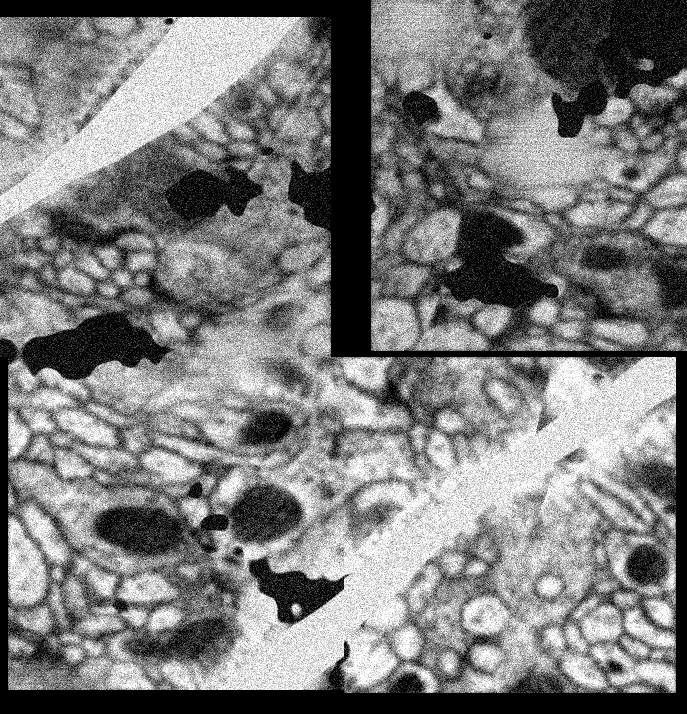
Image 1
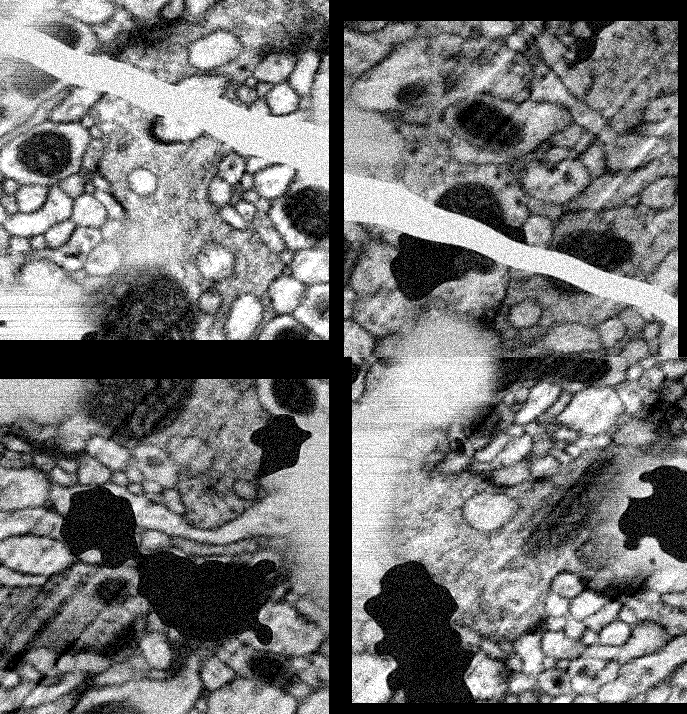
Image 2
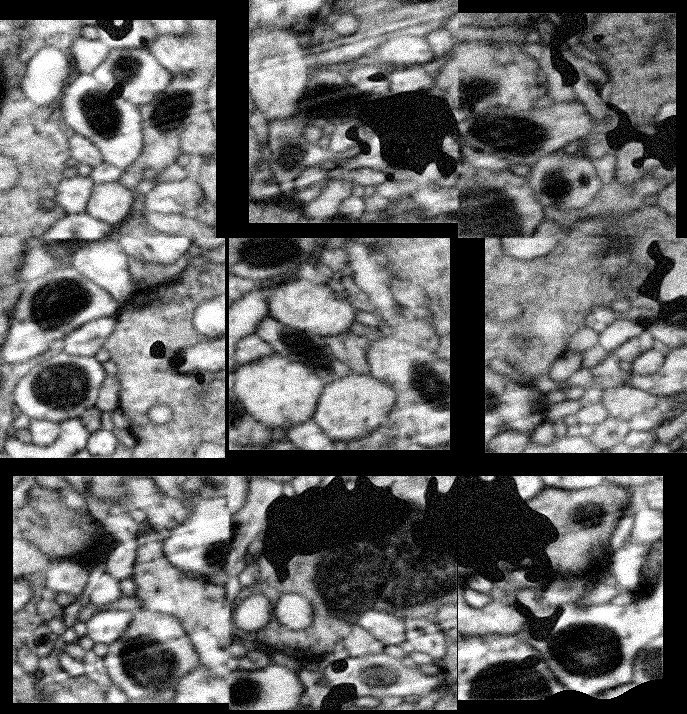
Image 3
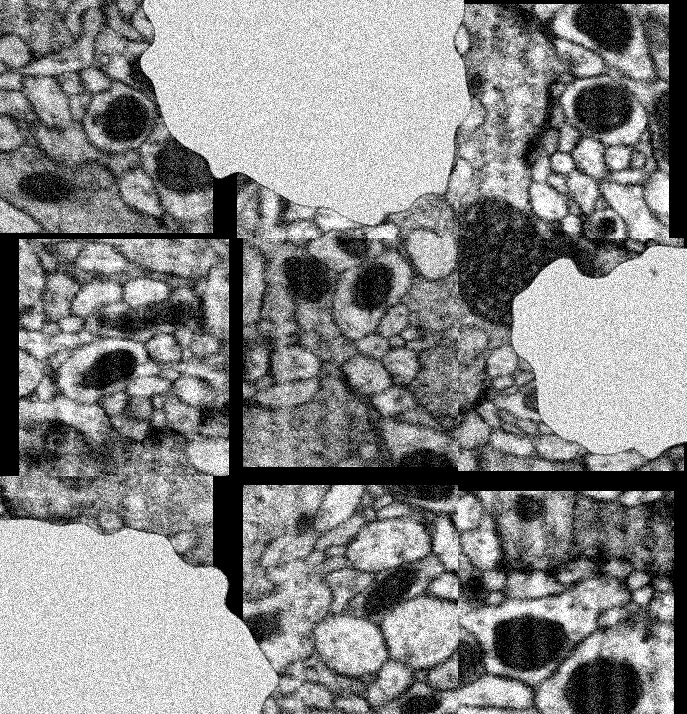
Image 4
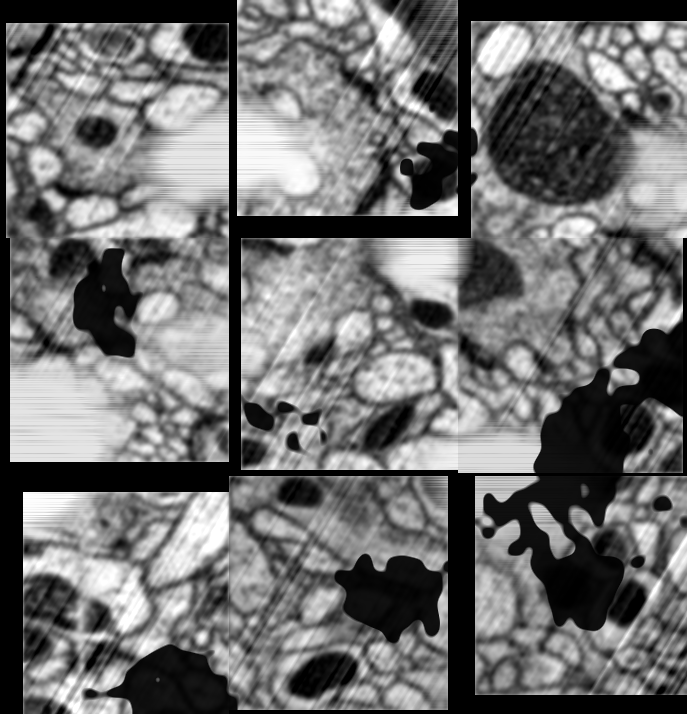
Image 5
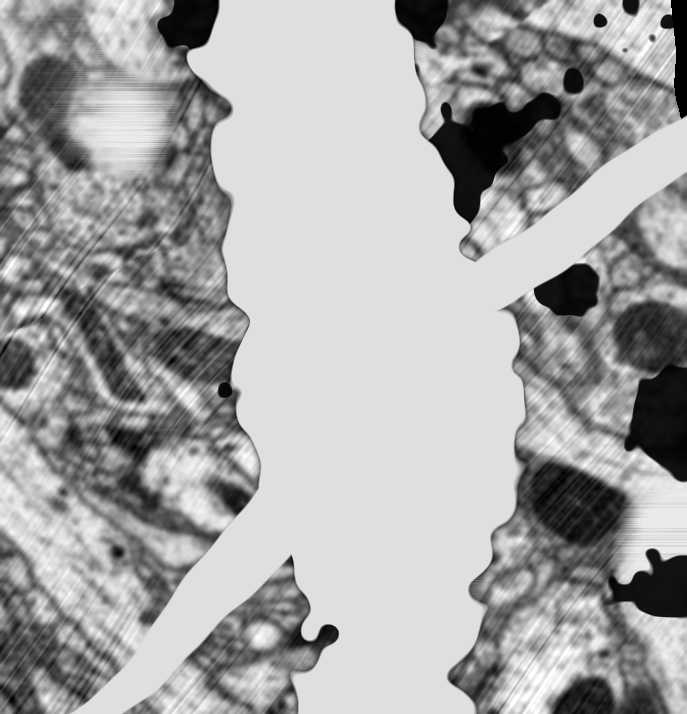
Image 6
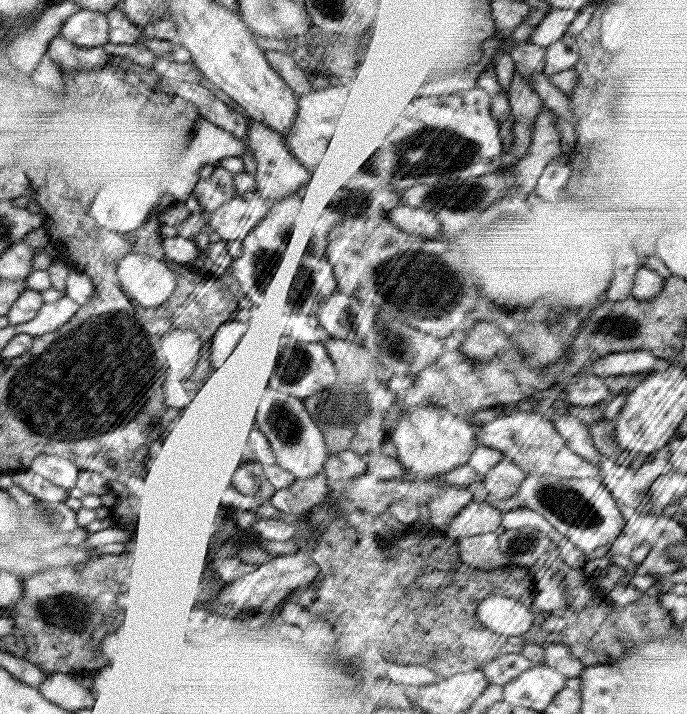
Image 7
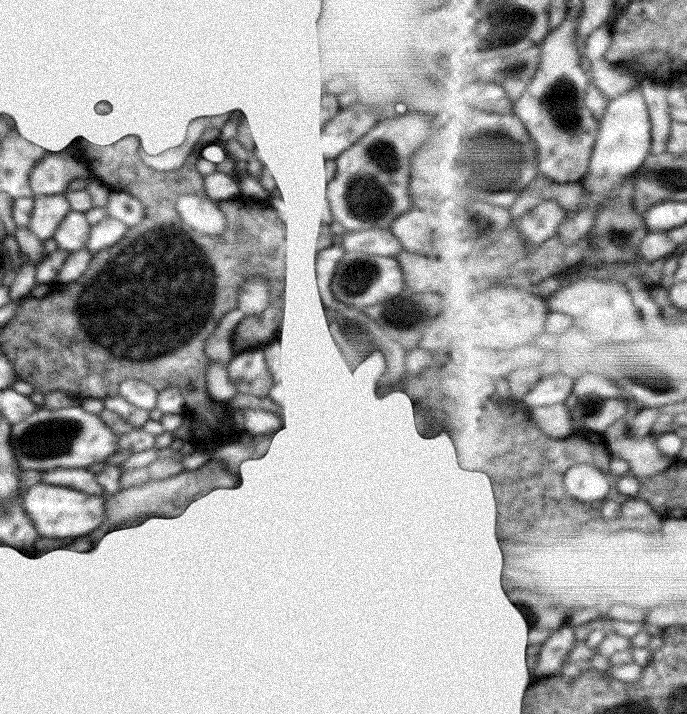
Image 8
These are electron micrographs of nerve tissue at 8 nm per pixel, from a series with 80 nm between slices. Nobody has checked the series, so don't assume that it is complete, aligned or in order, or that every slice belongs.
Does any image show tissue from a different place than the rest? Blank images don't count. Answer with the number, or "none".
6

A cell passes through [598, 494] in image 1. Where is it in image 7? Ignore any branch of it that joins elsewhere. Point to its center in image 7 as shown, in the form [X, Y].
[11, 183]

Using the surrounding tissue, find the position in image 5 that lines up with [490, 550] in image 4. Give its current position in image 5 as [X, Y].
[60, 172]

